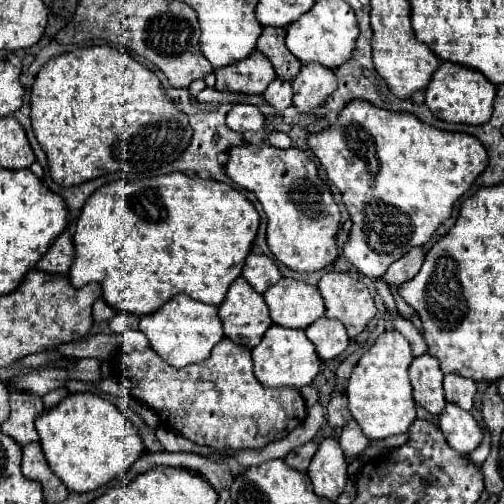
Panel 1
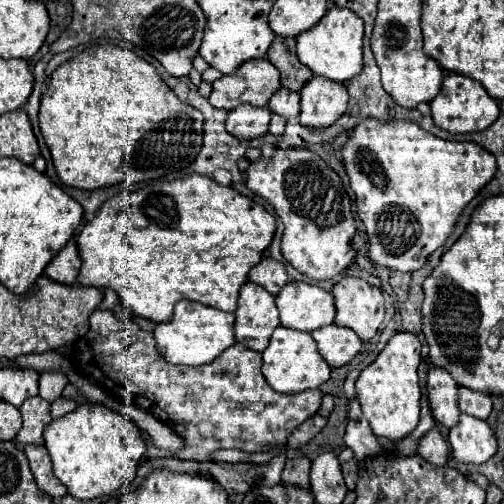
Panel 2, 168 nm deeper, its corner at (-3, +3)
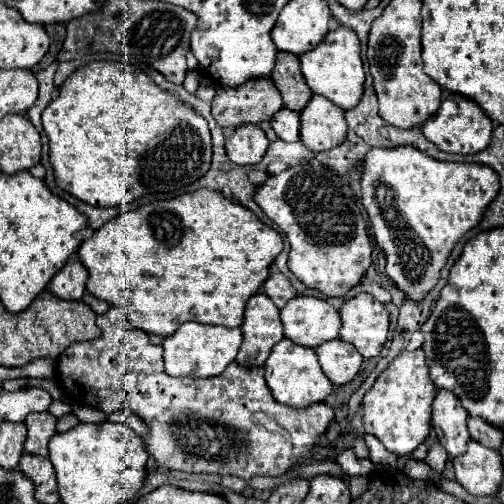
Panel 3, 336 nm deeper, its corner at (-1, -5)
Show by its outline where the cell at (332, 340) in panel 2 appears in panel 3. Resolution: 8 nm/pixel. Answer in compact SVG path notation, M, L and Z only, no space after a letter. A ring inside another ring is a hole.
M339 338L325 342L325 344L319 344L315 348L315 354L319 358L319 364L321 364L325 376L335 386L351 382L363 362L361 354L351 344L339 340Z

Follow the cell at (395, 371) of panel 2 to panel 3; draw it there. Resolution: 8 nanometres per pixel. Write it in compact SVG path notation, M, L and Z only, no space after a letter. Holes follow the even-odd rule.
M403 350L375 380L363 396L363 426L367 434L377 436L389 452L399 456L411 454L429 434L431 402L437 388L429 378L423 350Z

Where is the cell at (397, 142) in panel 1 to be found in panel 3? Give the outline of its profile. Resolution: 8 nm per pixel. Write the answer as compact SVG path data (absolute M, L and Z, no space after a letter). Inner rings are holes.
M371 148L363 162L361 174L361 202L367 210L369 226L375 236L377 248L383 250L387 266L385 272L399 290L411 300L421 300L439 280L439 272L447 262L449 252L457 240L479 224L487 204L499 192L499 176L481 164L441 162L421 152L419 148Z

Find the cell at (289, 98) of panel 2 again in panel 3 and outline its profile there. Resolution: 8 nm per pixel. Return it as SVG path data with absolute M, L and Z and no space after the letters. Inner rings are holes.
M281 108L273 116L271 126L281 140L285 142L299 140L299 112L289 112L289 108Z

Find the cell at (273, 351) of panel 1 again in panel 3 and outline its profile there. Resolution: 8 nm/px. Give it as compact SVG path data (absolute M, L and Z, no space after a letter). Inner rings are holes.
M283 338L273 346L273 350L271 350L271 354L269 354L263 368L265 368L267 386L269 386L271 394L273 394L273 398L277 402L293 406L293 408L305 408L309 404L323 402L333 390L333 384L323 374L315 352L311 348L307 348L307 346L299 346L299 344L291 342L289 338Z

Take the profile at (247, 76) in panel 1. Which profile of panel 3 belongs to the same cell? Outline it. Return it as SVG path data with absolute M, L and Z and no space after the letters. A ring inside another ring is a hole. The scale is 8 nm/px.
M269 78L249 80L237 88L219 86L213 98L213 118L223 128L271 120L273 114L281 108L281 94Z

